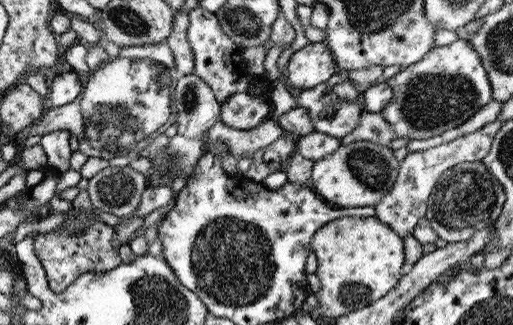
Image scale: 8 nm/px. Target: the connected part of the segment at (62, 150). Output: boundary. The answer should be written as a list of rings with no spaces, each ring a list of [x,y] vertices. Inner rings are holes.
[[[52,131],[39,139],[40,148],[45,152],[46,168],[55,175],[69,170],[69,155],[72,153],[67,142],[71,139],[68,131]],[[70,137],[70,138],[69,138]]]

